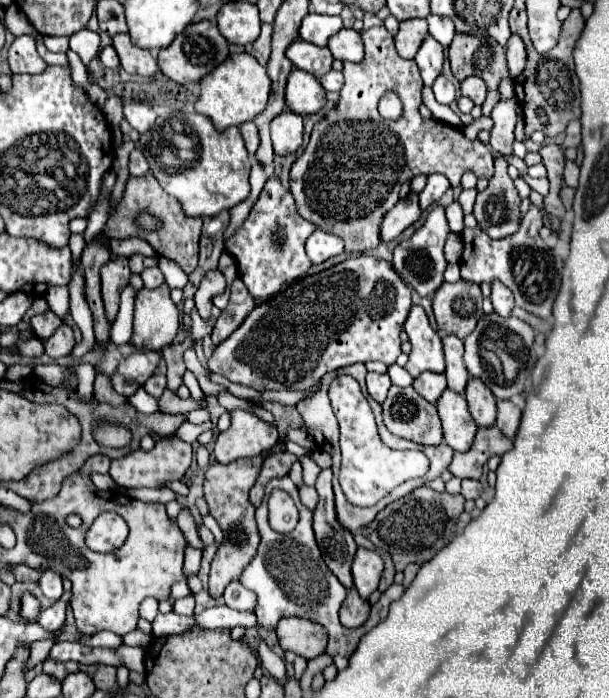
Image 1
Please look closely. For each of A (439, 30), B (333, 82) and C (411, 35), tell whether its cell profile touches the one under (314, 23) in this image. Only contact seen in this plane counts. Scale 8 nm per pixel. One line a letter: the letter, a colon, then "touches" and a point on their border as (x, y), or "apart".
A: apart
B: apart
C: apart

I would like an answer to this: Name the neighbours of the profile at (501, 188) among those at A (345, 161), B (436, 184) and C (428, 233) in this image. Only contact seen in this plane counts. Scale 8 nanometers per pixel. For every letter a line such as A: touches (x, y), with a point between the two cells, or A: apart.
A: touches (493, 167)
B: apart
C: apart

